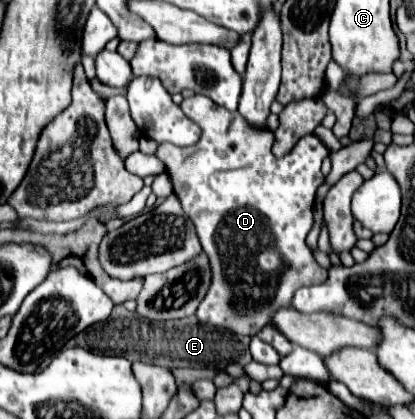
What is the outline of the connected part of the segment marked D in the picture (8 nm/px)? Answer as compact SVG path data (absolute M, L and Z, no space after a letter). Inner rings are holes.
M203 94L185 98L181 102L181 110L187 118L199 124L199 142L187 148L163 142L159 144L155 156L165 164L173 192L179 198L183 212L193 222L203 252L211 264L211 286L199 304L197 318L203 324L255 336L265 324L271 322L279 308L291 306L295 288L327 280L327 270L315 262L305 238L315 224L313 204L317 188L325 182L321 162L329 150L315 134L309 134L303 136L303 140L299 140L299 144L287 156L275 158L271 152L273 132L251 130L238 111L217 110L213 100Z

